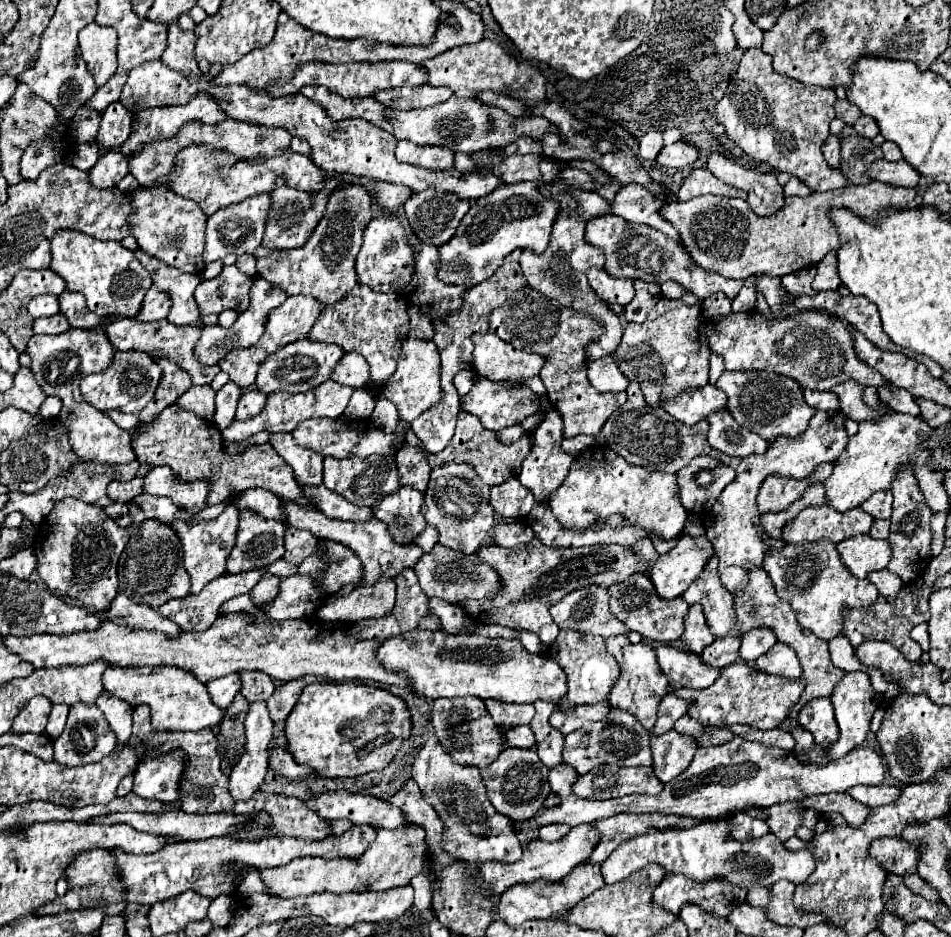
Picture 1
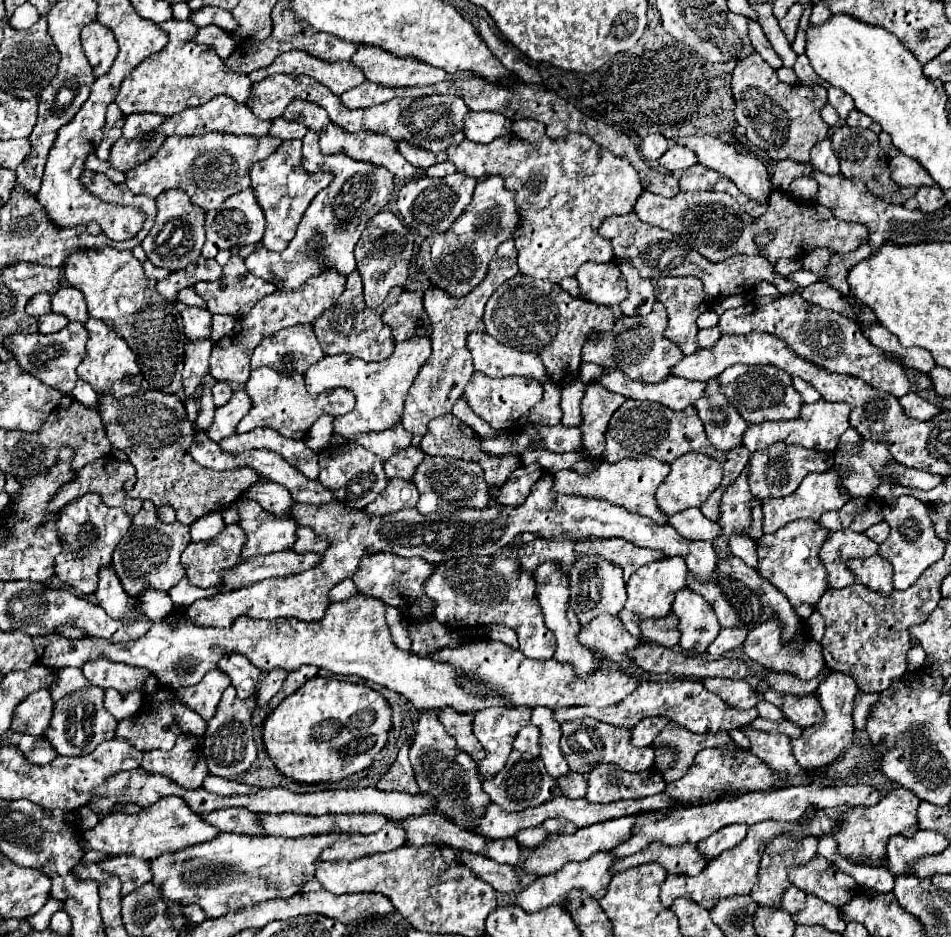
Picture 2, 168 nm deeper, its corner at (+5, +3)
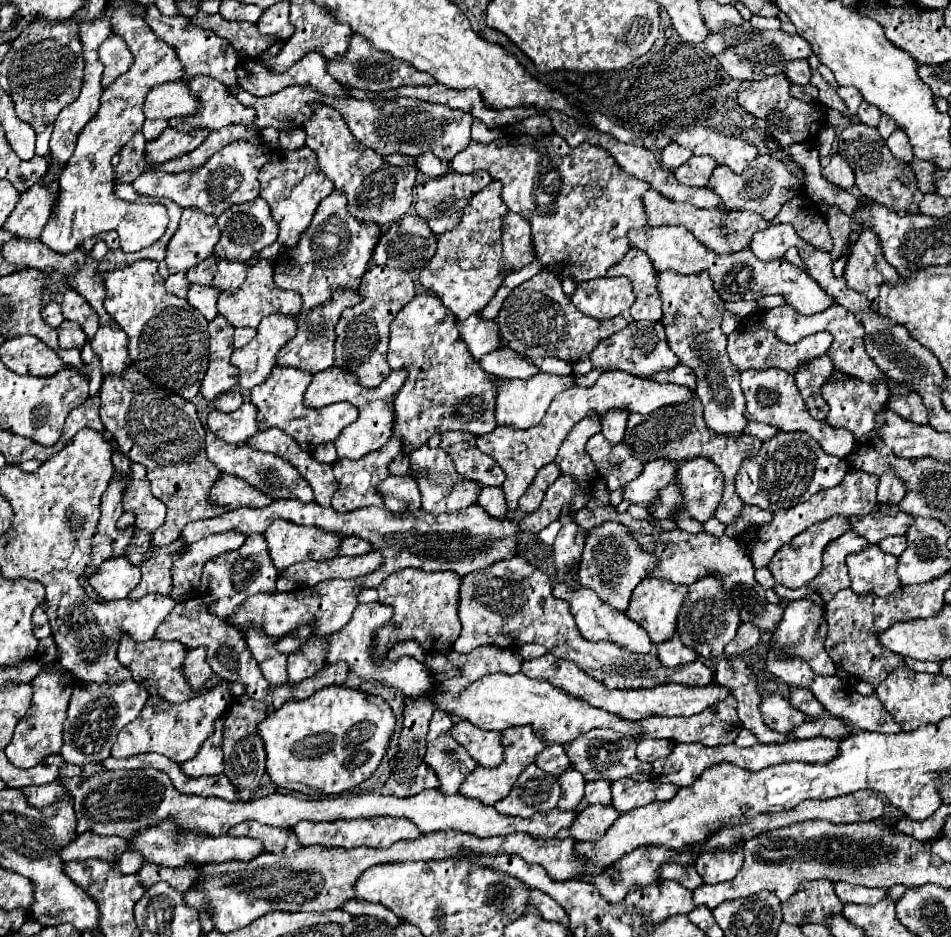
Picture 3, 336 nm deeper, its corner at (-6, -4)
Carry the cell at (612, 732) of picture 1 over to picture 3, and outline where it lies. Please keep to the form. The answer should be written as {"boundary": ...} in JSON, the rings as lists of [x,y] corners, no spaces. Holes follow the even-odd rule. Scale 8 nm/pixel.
{"boundary":[[[608,729],[588,731],[580,735],[580,739],[566,743],[564,749],[572,767],[580,771],[586,781],[598,781],[598,779],[616,781],[622,777],[628,777],[634,781],[648,781],[652,777],[652,765],[640,763],[640,759],[636,759],[636,739],[628,739],[626,735],[620,735],[616,731],[608,731]]]}

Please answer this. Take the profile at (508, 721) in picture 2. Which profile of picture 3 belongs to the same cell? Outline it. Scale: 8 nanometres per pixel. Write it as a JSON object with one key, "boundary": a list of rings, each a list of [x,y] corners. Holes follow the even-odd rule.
{"boundary":[[[510,727],[504,733],[504,747],[506,747],[506,755],[504,761],[498,767],[490,769],[482,766],[477,766],[460,785],[460,795],[470,797],[470,799],[478,799],[484,805],[494,805],[496,801],[504,799],[512,785],[516,783],[518,775],[536,759],[536,755],[544,749],[544,745],[540,743],[540,737],[530,729],[530,727]]]}

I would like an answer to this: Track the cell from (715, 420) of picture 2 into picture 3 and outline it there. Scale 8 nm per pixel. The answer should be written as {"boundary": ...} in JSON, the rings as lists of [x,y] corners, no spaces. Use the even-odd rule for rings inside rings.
{"boundary":[[[662,271],[662,273],[658,273],[656,287],[658,287],[660,299],[662,299],[662,325],[666,329],[668,345],[680,357],[680,361],[696,373],[696,389],[694,391],[700,397],[700,401],[704,403],[706,425],[716,433],[740,435],[744,431],[748,419],[744,419],[746,403],[744,403],[744,393],[740,389],[740,371],[728,359],[728,353],[726,353],[728,337],[720,329],[722,315],[724,315],[724,301],[716,295],[706,271],[694,273],[694,275],[682,275],[676,271]]]}

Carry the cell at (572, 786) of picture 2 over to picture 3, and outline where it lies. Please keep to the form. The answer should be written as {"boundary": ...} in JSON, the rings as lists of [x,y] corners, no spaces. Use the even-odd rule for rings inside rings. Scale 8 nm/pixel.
{"boundary":[[[592,781],[592,783],[586,783],[586,795],[584,795],[584,799],[590,805],[594,805],[594,803],[610,805],[612,803],[610,781]]]}

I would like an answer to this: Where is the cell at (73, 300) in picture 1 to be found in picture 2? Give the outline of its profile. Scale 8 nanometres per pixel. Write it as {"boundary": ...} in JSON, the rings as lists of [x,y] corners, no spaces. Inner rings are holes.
{"boundary":[[[71,286],[59,288],[53,294],[51,304],[53,304],[53,312],[67,316],[69,322],[85,324],[89,320],[89,314],[85,308],[85,298],[81,296],[81,292],[77,292],[77,288],[71,288]]]}

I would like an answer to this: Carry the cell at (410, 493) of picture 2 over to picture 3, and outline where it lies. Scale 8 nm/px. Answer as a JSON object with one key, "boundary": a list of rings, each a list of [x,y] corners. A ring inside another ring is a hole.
{"boundary":[[[388,475],[376,485],[376,491],[384,499],[384,507],[394,513],[418,511],[422,507],[418,483],[410,475]]]}

